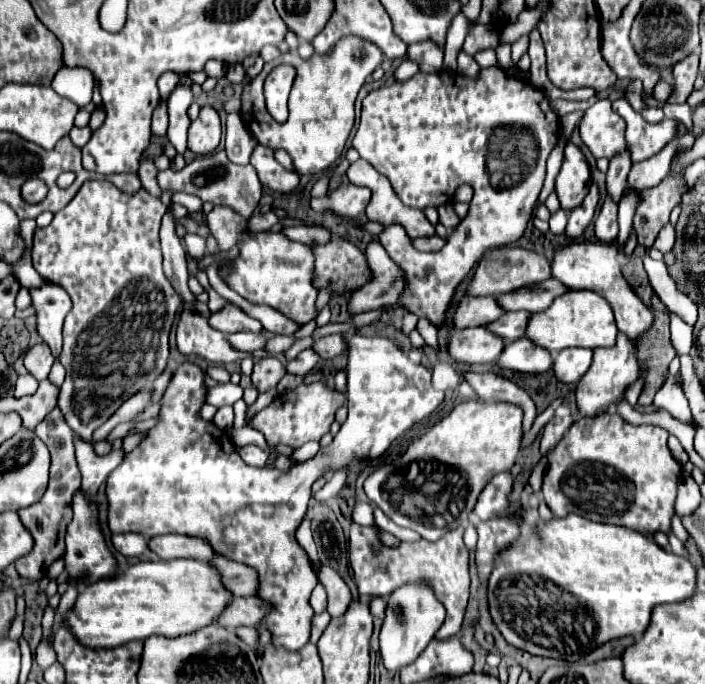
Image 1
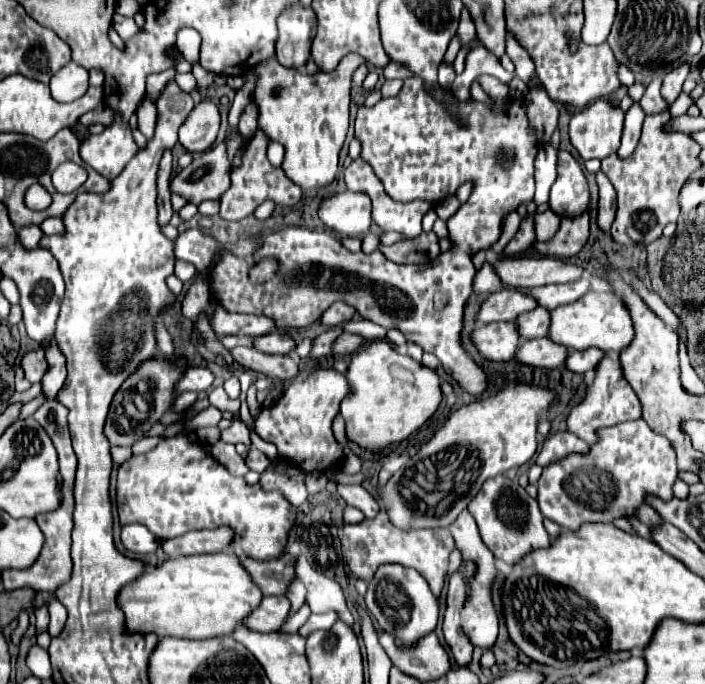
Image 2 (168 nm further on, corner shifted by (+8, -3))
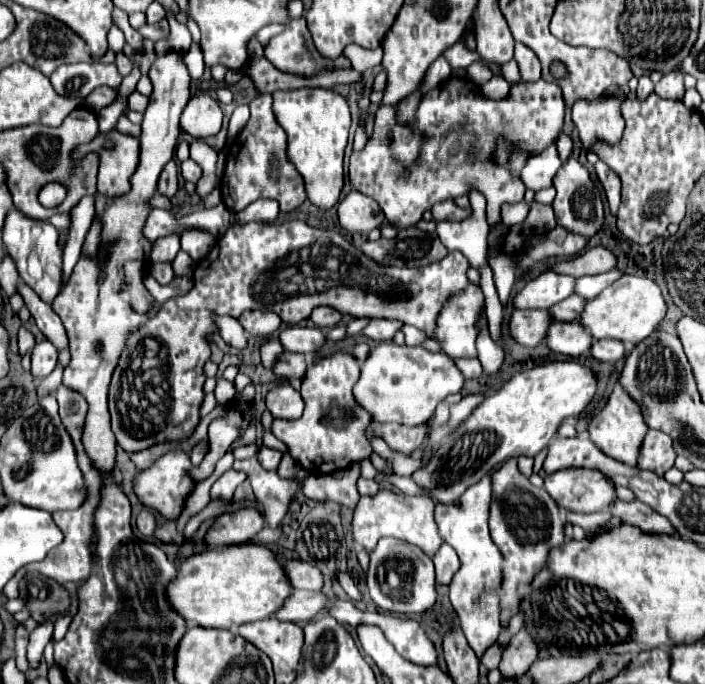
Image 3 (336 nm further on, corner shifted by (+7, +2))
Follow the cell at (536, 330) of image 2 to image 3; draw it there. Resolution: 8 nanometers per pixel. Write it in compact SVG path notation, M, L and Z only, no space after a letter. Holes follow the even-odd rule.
M571 295L567 299L563 299L561 303L553 305L549 311L555 317L555 321L577 321L579 313L583 311L585 299L579 295Z

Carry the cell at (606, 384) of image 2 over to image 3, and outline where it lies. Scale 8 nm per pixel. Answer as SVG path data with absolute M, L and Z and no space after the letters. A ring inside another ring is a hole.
M617 383L605 409L601 413L597 413L591 423L589 423L589 435L591 441L607 455L613 457L617 461L623 461L631 467L635 467L635 461L639 457L639 445L643 445L643 437L647 433L647 425L643 421L643 413L639 409L639 405L623 391L623 387Z

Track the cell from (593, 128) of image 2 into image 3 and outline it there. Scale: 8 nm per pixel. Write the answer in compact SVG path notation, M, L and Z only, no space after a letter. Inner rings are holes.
M597 97L595 101L575 101L573 109L573 123L579 131L583 147L597 139L607 143L617 143L623 135L623 117L619 111L621 101L617 97Z

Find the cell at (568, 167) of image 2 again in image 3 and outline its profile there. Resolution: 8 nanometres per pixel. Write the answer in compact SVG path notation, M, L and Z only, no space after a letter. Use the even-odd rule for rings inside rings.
M573 157L559 169L559 173L555 175L555 181L553 181L555 189L557 189L557 197L553 201L553 209L555 209L555 217L557 217L557 223L561 227L565 227L567 231L571 233L579 233L587 239L591 239L593 235L597 235L601 229L603 229L603 223L605 223L605 213L603 213L603 201L601 201L601 195L597 197L597 187L595 183L591 181L587 169L575 161Z

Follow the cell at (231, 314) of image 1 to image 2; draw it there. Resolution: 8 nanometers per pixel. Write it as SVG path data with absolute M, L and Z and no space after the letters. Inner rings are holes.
M214 306L210 326L218 336L236 334L236 336L262 336L274 330L274 320L266 316L252 316L252 314L230 314L222 306Z

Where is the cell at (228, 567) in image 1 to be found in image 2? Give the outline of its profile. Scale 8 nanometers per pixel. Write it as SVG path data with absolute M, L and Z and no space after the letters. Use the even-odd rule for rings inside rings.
M286 552L278 560L270 562L256 562L250 558L242 560L242 566L246 566L246 572L254 578L254 584L262 588L264 596L268 594L284 594L286 586L290 584L292 578L296 578L294 568L296 568L296 554Z

